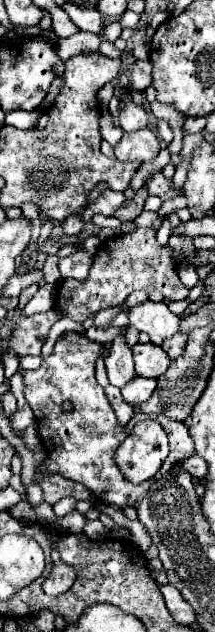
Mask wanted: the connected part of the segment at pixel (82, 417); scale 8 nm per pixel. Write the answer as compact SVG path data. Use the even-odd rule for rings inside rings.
M65 333L63 337L57 339L53 353L43 359L39 369L25 371L23 395L35 413L37 433L39 433L41 445L47 451L47 459L42 464L43 468L49 473L58 473L71 481L83 483L87 489L93 491L93 495L99 501L125 507L127 503L133 505L137 499L141 499L151 485L167 473L167 469L171 469L177 461L191 457L195 451L193 451L193 439L189 435L189 429L183 423L171 421L169 417L163 417L163 415L155 415L152 418L159 421L169 437L171 455L151 479L140 485L129 483L121 475L113 459L115 451L125 441L129 431L139 421L148 418L148 415L135 413L125 427L117 423L115 411L111 403L107 401L103 387L95 379L95 363L101 353L103 353L103 343L91 341L81 333ZM63 401L71 401L75 405L75 411L63 413L61 411Z

